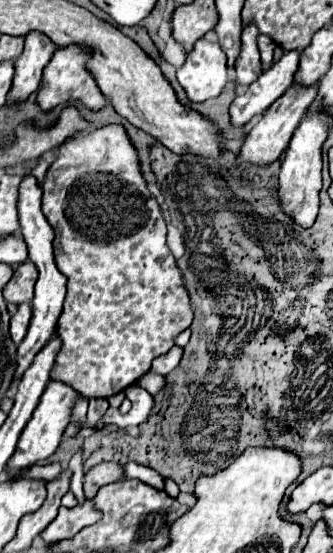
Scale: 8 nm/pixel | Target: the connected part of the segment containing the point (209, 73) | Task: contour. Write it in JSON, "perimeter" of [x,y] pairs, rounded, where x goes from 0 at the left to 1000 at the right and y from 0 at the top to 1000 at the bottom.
{"perimeter":[[[601,69],[583,83],[583,90],[559,101],[559,112],[547,116],[547,123],[535,123],[535,148],[547,152],[547,159],[559,163],[565,177],[577,184],[613,184],[631,177],[649,177],[667,170],[673,156],[679,156],[679,98],[667,94],[661,80],[649,76],[625,76],[619,69]]]}

